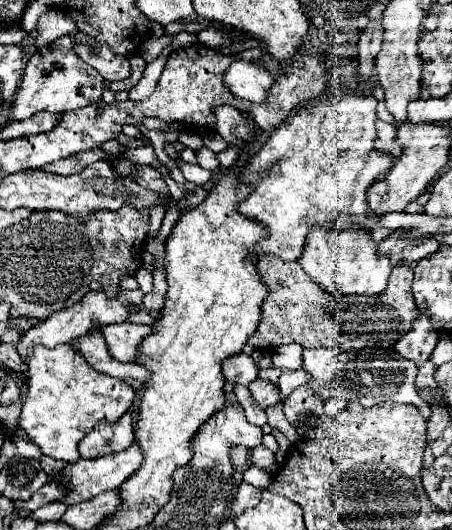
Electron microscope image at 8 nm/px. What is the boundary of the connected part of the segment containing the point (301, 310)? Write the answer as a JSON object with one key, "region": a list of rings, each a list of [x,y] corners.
{"region":[[[266,255],[260,259],[258,273],[270,287],[270,295],[264,299],[260,325],[248,341],[254,349],[276,349],[288,343],[298,343],[302,349],[388,349],[410,329],[412,319],[418,315],[418,307],[412,297],[412,267],[402,261],[392,267],[388,287],[380,295],[330,295],[304,273],[298,261],[284,261],[276,255]]]}

